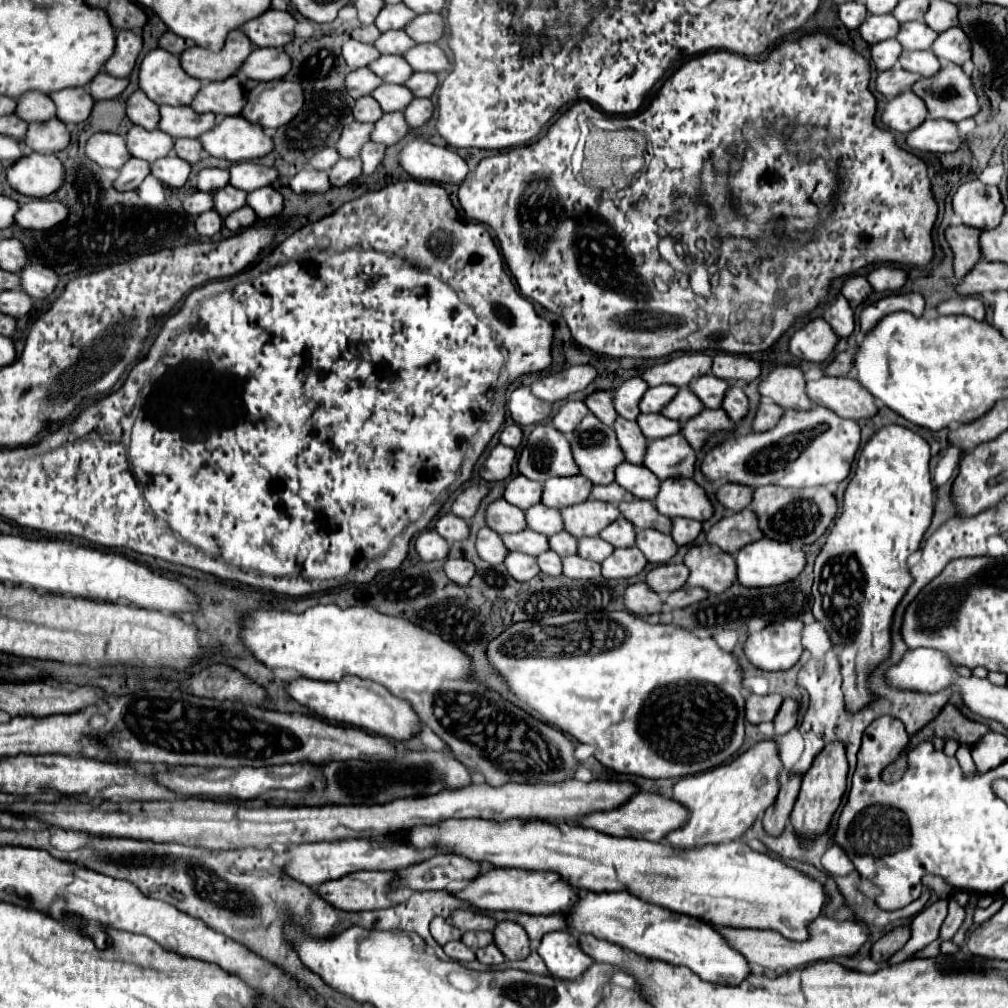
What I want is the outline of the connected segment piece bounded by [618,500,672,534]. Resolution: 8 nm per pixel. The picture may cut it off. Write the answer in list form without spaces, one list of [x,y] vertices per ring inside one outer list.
[[[650,500],[620,502],[618,508],[620,508],[622,516],[638,528],[654,528],[654,530],[660,530],[666,534],[672,532],[672,520],[662,516],[660,512],[656,512],[656,508]]]

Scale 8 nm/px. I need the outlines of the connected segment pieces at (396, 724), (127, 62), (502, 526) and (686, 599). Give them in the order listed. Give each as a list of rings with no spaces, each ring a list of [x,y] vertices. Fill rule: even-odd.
[[[346,676],[342,682],[318,682],[300,678],[286,686],[286,692],[300,702],[302,706],[308,706],[318,716],[338,722],[362,728],[366,732],[372,732],[376,736],[386,736],[392,740],[410,740],[420,732],[420,718],[414,712],[412,704],[404,698],[394,696],[390,690],[386,690],[382,684],[360,680],[356,676]]]
[[[120,30],[116,36],[116,50],[112,58],[106,62],[104,70],[116,78],[130,76],[140,50],[142,50],[142,36],[130,30]]]
[[[500,498],[500,500],[496,500],[494,504],[488,506],[486,520],[488,520],[488,526],[490,526],[492,530],[496,530],[498,534],[520,532],[520,530],[526,528],[524,510],[512,506],[512,504],[506,502],[504,498]]]
[[[688,586],[688,588],[680,588],[680,590],[672,592],[672,594],[668,594],[666,596],[666,606],[668,608],[686,608],[686,606],[690,606],[694,602],[704,600],[706,596],[708,596],[708,592],[704,588]]]

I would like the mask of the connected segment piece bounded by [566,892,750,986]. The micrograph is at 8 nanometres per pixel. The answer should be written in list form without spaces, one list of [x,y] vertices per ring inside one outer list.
[[[628,892],[580,894],[574,908],[566,914],[566,924],[580,934],[592,934],[596,938],[620,944],[622,948],[628,948],[640,956],[664,960],[674,966],[688,966],[696,976],[706,982],[734,986],[740,984],[750,972],[744,956],[730,948],[724,938],[702,920],[668,912],[668,908],[648,904]]]

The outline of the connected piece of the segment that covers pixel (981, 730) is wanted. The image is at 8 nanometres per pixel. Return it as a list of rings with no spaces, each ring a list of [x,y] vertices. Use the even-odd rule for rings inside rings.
[[[948,704],[936,720],[932,720],[926,728],[922,728],[916,736],[912,736],[912,746],[916,746],[918,742],[924,740],[932,740],[932,736],[938,738],[952,738],[958,744],[966,744],[966,746],[974,746],[990,728],[986,724],[980,722],[972,722],[968,720],[954,704]]]

